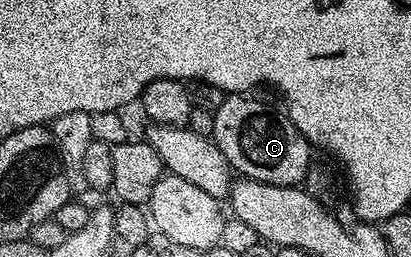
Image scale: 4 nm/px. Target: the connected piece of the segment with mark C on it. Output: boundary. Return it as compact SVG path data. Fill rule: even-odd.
M243 93L228 94L227 100L221 105L221 109L214 111L215 134L213 138L221 149L221 153L225 153L225 157L231 163L232 168L240 176L282 187L294 187L302 184L307 178L308 169L313 166L312 144L308 143L306 137L296 129L294 121L287 118L282 110L274 111L273 108L266 107L259 99L247 98L251 97Z

